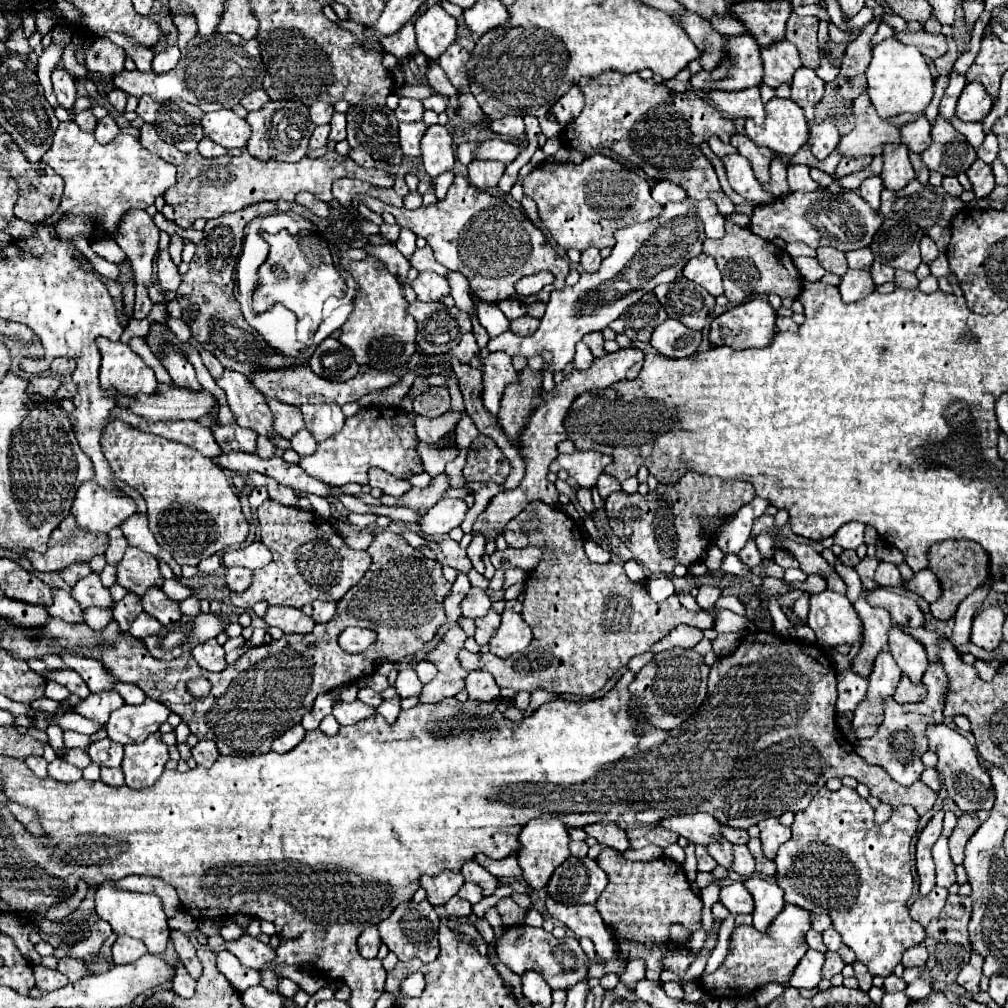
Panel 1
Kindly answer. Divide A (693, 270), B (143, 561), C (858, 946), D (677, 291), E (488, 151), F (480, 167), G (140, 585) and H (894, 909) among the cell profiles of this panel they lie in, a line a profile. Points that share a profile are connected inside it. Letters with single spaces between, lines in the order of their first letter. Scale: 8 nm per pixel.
A
B G
C H
D
E
F

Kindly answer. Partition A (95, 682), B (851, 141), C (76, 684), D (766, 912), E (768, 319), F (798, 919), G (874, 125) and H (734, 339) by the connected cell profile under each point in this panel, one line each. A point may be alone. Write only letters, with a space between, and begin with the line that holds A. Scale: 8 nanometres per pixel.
A
B G
C
D
E H
F

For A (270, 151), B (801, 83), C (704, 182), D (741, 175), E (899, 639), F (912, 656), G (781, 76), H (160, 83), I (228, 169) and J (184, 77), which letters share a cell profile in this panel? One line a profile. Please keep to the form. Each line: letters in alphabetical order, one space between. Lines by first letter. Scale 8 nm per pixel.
A
B
C
D
E F
G
H J
I

